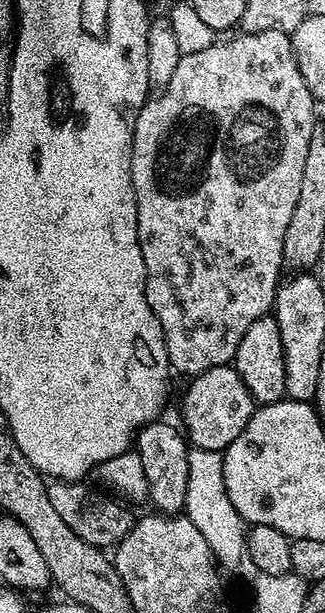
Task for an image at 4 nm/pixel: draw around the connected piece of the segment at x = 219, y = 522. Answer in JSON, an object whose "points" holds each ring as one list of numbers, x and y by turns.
{"points":[[188,449,188,496,186,497,185,517,196,524,196,529,204,540,208,540,210,553,217,565,231,575,236,570,246,570,246,531,248,523,232,508,228,492,224,488,224,468,222,454,216,450]]}

